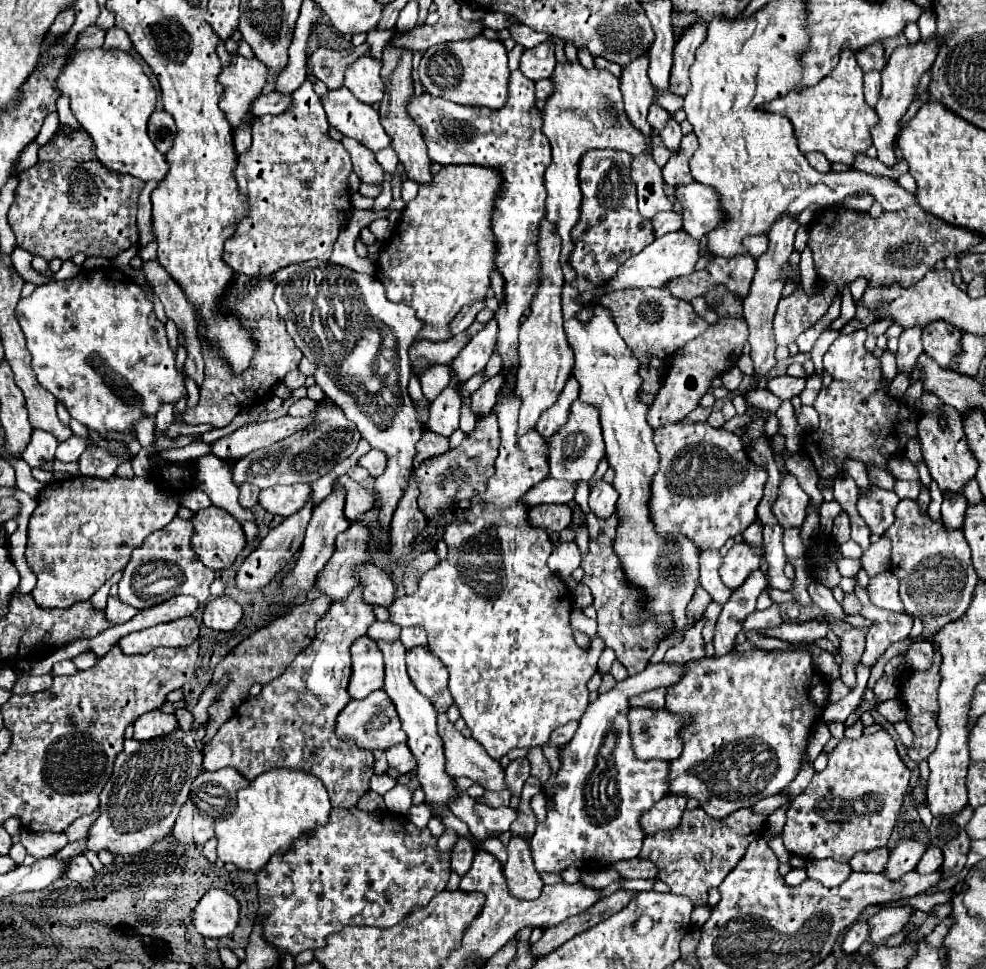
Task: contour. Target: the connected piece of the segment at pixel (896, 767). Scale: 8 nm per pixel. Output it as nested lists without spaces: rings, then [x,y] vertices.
[[[827,722],[827,728],[839,740],[839,746],[831,752],[827,768],[815,774],[809,786],[791,802],[781,834],[785,848],[805,862],[823,858],[849,862],[859,850],[887,846],[911,774],[885,730],[847,740],[841,722]]]

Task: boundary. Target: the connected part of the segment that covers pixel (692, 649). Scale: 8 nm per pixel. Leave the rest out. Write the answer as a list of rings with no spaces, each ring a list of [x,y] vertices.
[[[699,620],[691,632],[685,634],[685,638],[675,644],[673,648],[667,650],[665,660],[667,662],[691,662],[691,660],[701,660],[707,658],[705,654],[705,642],[701,638],[701,628],[703,628],[703,620]]]

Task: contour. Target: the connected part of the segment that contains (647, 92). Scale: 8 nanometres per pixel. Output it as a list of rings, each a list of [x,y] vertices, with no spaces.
[[[643,54],[641,58],[635,58],[633,62],[629,62],[629,66],[623,68],[619,82],[621,82],[625,112],[631,124],[649,136],[651,126],[647,122],[647,112],[651,102],[655,100],[655,90],[653,90],[653,84],[649,82],[647,66],[649,66],[647,54]]]

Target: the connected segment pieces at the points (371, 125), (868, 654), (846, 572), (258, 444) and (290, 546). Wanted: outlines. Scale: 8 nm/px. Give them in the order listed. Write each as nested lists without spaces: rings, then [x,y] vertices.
[[[347,88],[329,90],[321,104],[325,108],[329,126],[339,130],[343,136],[355,138],[369,150],[381,150],[391,144],[385,128],[379,122],[379,114],[369,106],[359,102]]]
[[[873,604],[863,606],[859,614],[873,622],[867,632],[867,648],[861,656],[861,664],[873,668],[873,664],[883,656],[889,644],[899,642],[911,634],[913,620],[905,612],[887,612]]]
[[[837,550],[837,570],[841,570],[841,576],[857,576],[859,570],[859,560],[849,560],[845,556],[841,556],[841,552]]]
[[[317,408],[313,410],[311,416],[305,416],[305,418],[283,416],[283,418],[277,418],[273,422],[241,426],[233,434],[229,434],[229,436],[225,436],[225,438],[211,444],[213,456],[239,460],[239,458],[247,456],[253,450],[267,448],[267,446],[283,440],[283,438],[289,438],[289,434],[295,434],[297,430],[309,428],[309,424],[313,424],[315,414],[317,414]]]
[[[309,498],[309,502],[305,502],[303,510],[297,512],[297,514],[291,514],[287,518],[283,518],[283,522],[273,528],[259,544],[257,550],[253,550],[245,562],[241,564],[239,572],[237,572],[237,586],[243,590],[243,592],[257,592],[261,590],[265,584],[269,584],[269,580],[293,558],[293,554],[301,548],[301,542],[303,542],[303,536],[305,536],[305,526],[311,518],[311,510],[313,510],[313,498]]]

